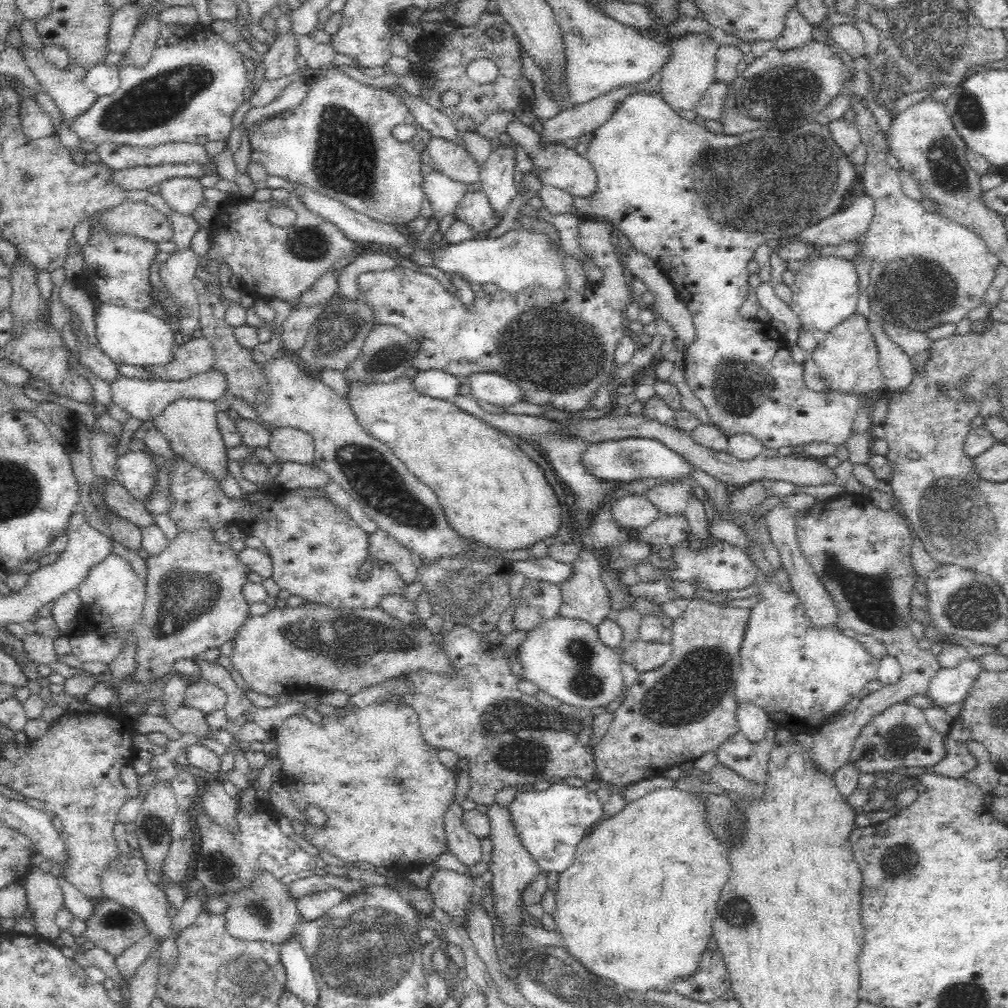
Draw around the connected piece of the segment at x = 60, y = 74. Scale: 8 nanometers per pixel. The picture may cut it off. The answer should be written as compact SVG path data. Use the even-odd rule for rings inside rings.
M25 42L21 50L26 64L34 73L41 90L46 91L64 116L70 121L97 102L98 96L77 80L70 69L56 69L46 61L43 52L30 48Z

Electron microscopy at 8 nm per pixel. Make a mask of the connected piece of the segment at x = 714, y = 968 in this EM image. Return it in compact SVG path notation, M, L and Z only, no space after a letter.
M704 950L699 965L692 976L674 982L673 992L698 1002L722 998L731 989L731 979L721 952Z

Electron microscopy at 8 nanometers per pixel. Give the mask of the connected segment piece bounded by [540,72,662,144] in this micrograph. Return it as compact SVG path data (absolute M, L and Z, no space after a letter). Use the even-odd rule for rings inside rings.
M661 72L654 74L647 82L642 82L638 85L620 86L618 89L610 90L610 93L597 97L595 100L586 102L582 106L576 106L569 108L568 110L559 111L556 116L544 120L543 131L540 136L543 138L543 142L557 142L563 143L568 138L578 139L588 132L595 131L599 126L602 126L603 122L606 122L607 118L611 117L611 114L616 110L616 107L622 104L624 98L630 98L630 94L638 94L638 92L646 92L647 94L660 94L660 82Z

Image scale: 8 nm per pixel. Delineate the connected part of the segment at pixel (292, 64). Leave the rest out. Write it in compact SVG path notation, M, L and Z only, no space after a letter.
M284 34L270 43L271 47L263 54L264 78L274 80L301 71L295 61L298 43L294 37Z

